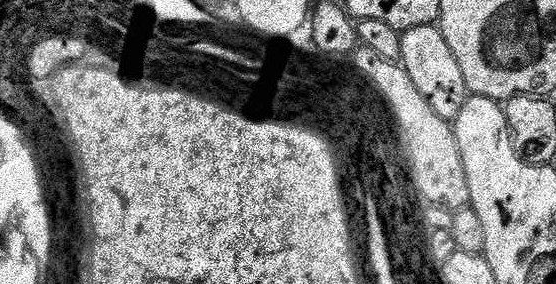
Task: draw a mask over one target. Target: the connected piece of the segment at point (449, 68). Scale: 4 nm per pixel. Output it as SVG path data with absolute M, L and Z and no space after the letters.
M421 25L402 32L399 63L437 115L447 122L454 122L461 111L461 105L469 97L469 92L461 65L457 65L457 57L453 57L453 49L449 49L449 41L445 41L438 26Z

